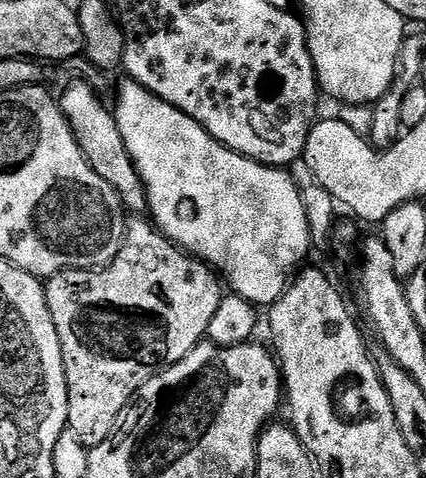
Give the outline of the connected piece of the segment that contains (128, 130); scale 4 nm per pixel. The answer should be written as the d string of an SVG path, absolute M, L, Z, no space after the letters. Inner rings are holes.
M125 79L125 82L117 89L115 116L117 118L117 126L119 127L119 135L123 135L123 143L135 163L137 174L140 175L145 184L145 190L149 196L149 209L151 214L153 213L151 219L156 228L164 233L178 249L196 257L198 261L204 261L210 269L220 274L227 282L228 288L229 285L233 288L230 290L236 296L247 299L254 307L274 305L285 294L286 289L289 288L298 270L306 264L305 256L311 253L307 211L304 210L300 191L297 190L290 174L284 168L261 165L258 161L253 161L249 157L239 155L235 151L228 149L225 145L221 145L202 125L195 123L195 119L183 115L183 111L171 107L171 103L159 99L151 91L147 91L147 87L143 87L138 81L132 79Z

